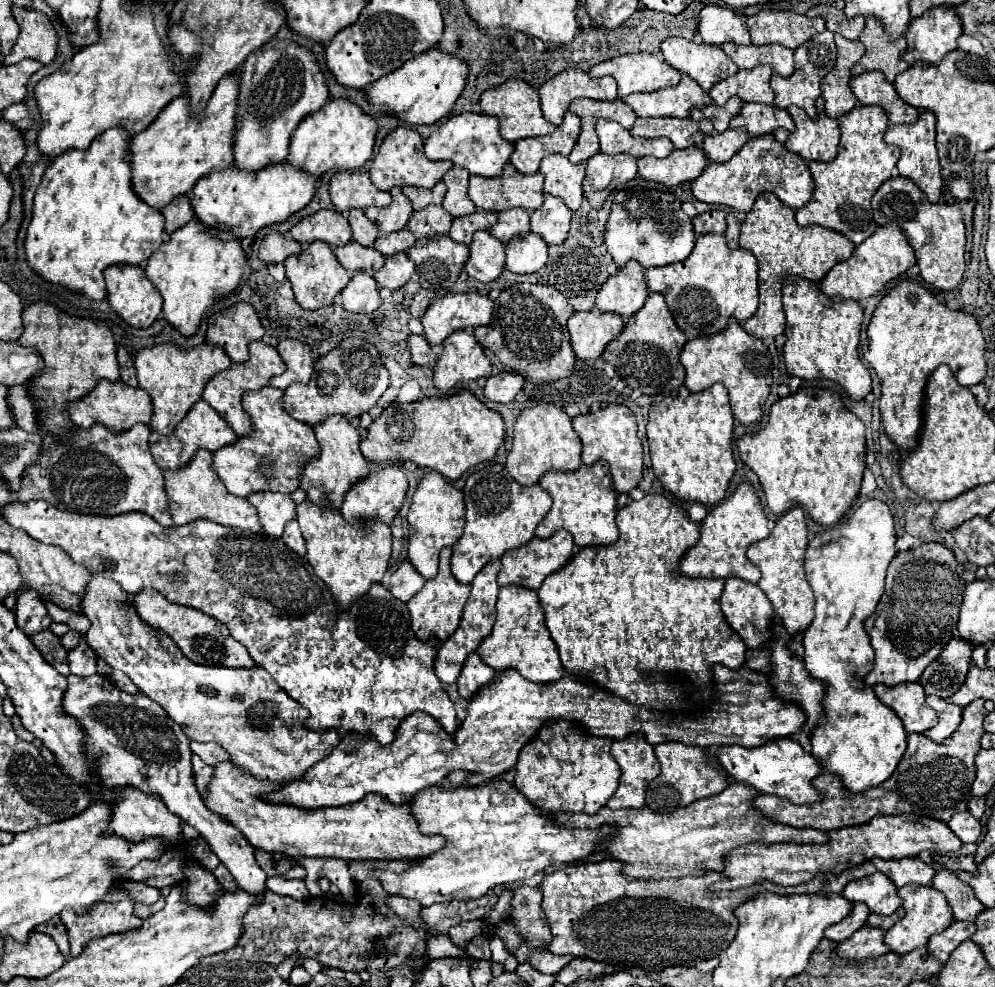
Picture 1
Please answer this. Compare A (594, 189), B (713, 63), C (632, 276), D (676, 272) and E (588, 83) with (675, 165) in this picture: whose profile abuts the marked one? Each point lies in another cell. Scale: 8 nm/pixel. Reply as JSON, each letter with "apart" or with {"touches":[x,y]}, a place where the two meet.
{"A":{"touches":[636,167]},"B":"apart","C":"apart","D":"apart","E":"apart"}

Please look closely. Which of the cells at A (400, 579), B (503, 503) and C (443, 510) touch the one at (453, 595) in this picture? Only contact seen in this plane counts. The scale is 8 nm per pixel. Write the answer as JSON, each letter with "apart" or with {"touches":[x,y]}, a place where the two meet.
{"A":{"touches":[418,591]},"B":{"touches":[451,570]},"C":{"touches":[438,562]}}

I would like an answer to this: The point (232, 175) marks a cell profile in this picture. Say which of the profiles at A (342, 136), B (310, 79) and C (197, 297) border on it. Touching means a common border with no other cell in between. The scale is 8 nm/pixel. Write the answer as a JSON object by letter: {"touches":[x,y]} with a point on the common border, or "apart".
{"A":{"touches":[300,169]},"B":{"touches":[258,169]},"C":{"touches":[218,227]}}

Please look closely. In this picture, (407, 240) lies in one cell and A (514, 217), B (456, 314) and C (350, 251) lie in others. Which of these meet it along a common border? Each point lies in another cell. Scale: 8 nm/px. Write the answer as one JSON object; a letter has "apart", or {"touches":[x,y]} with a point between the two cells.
{"A":"apart","B":"apart","C":{"touches":[378,251]}}

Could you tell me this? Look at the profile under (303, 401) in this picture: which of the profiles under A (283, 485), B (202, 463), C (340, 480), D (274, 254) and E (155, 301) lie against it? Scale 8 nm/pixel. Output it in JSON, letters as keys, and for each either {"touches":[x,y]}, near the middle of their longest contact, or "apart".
{"A":{"touches":[291,415]},"B":"apart","C":{"touches":[332,415]},"D":"apart","E":"apart"}

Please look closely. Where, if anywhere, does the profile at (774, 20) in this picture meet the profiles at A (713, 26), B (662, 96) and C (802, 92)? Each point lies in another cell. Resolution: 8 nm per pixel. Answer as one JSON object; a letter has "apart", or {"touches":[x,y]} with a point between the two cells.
{"A":{"touches":[747,29]},"B":"apart","C":{"touches":[810,37]}}

